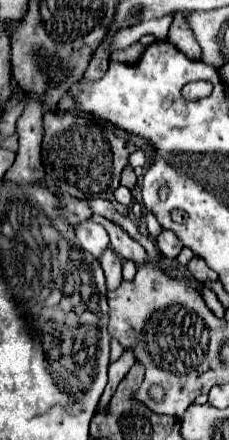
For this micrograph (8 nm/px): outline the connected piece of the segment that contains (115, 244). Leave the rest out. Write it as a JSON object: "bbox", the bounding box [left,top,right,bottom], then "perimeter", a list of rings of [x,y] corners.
{"bbox":[92,214,148,264],"perimeter":[[[92,214],[92,220],[98,222],[98,224],[102,224],[106,228],[106,232],[110,236],[110,248],[114,252],[118,252],[122,258],[132,260],[136,264],[142,264],[142,262],[148,260],[146,250],[140,246],[140,242],[136,242],[134,238],[130,238],[126,230],[122,230],[120,226],[116,226],[114,222],[110,222],[108,218],[104,218],[100,214]]]}

